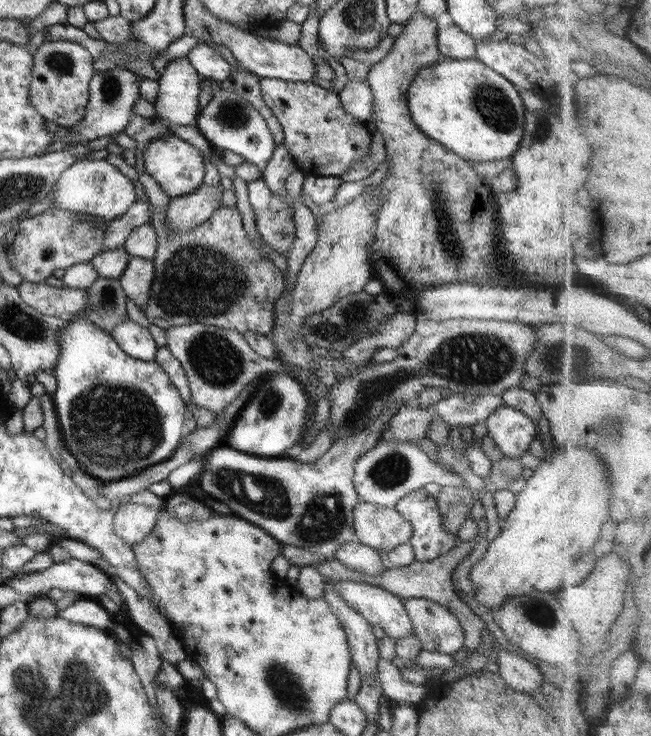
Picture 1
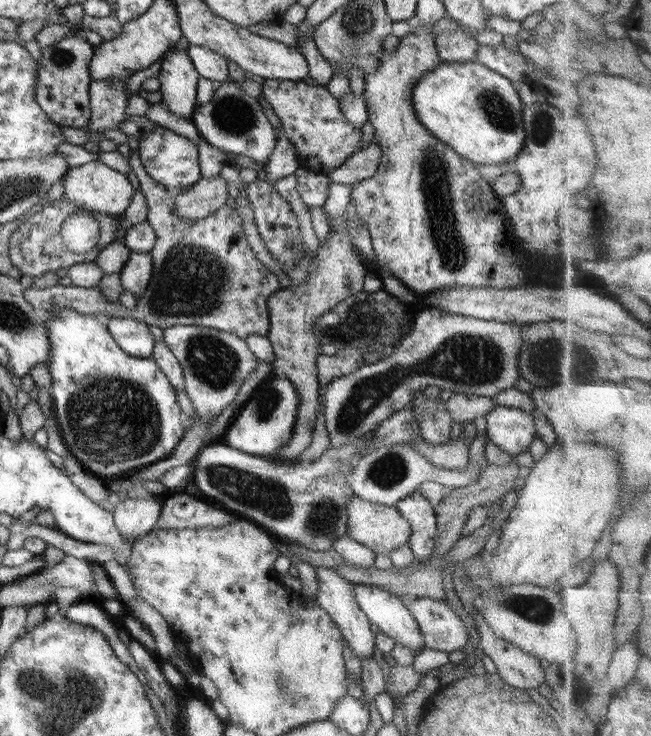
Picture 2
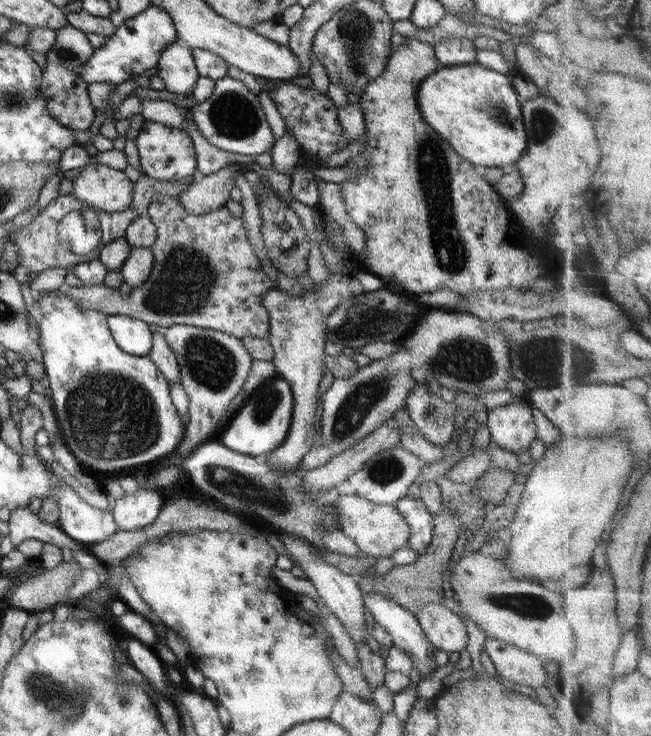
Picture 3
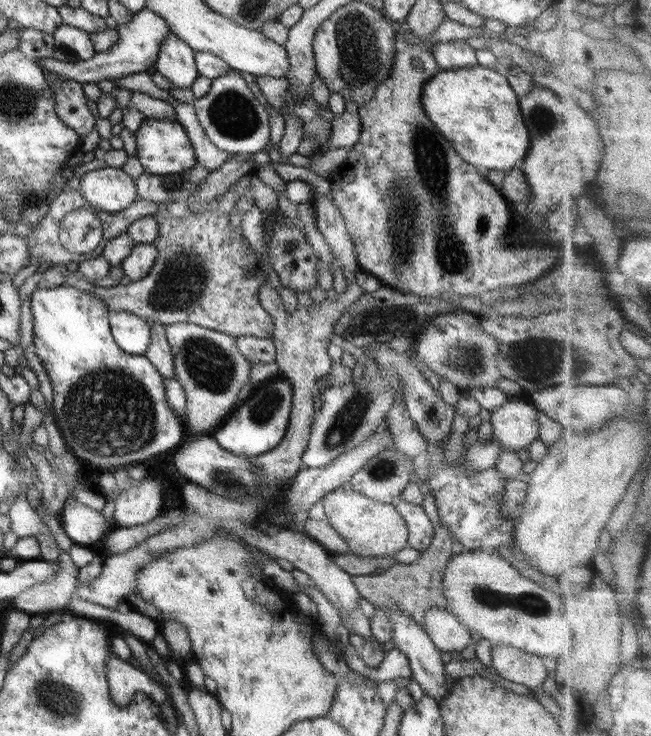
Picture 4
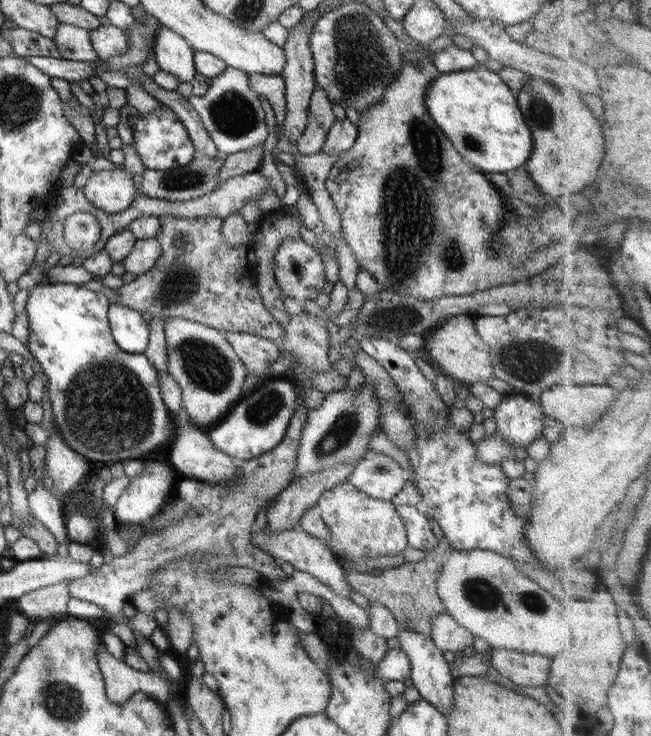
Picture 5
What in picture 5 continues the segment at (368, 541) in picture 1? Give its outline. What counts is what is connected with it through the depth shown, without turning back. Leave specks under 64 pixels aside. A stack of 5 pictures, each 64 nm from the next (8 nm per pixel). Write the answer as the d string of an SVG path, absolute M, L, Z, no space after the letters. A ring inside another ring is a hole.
M346 480L324 490L316 505L321 510L322 521L330 530L330 540L326 540L326 544L338 560L356 561L395 555L408 548L404 520L398 515L392 501L370 498Z

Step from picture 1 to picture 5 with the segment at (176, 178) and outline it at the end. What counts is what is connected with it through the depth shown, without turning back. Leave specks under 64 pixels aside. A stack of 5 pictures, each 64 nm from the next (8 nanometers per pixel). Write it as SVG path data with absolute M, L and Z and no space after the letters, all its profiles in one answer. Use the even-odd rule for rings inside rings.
M160 102L160 108L154 112L138 112L138 122L134 130L134 148L140 155L144 167L149 170L168 171L187 166L195 156L195 147L188 137L186 128L178 120L176 112Z

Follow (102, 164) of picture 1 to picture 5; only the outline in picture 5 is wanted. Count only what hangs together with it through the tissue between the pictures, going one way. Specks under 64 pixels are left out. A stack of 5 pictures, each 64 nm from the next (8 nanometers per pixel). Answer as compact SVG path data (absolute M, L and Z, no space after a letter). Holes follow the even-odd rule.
M117 169L93 172L83 188L83 194L93 206L107 213L130 209L140 195L132 177Z

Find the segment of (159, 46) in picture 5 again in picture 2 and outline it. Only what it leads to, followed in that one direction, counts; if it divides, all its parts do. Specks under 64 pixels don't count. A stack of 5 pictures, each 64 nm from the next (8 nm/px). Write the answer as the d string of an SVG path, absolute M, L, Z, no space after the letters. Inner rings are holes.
M172 47L162 57L160 80L160 94L162 104L178 114L186 121L192 121L191 116L196 103L196 86L199 74L186 50Z

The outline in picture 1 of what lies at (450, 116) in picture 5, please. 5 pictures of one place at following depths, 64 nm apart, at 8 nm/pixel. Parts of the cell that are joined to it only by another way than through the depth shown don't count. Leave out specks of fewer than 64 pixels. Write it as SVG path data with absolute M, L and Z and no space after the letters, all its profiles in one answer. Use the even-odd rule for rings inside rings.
M443 57L432 65L418 69L416 77L412 79L406 91L406 106L412 123L416 124L428 139L440 143L470 164L511 158L520 148L526 110L522 98L512 82L476 58Z

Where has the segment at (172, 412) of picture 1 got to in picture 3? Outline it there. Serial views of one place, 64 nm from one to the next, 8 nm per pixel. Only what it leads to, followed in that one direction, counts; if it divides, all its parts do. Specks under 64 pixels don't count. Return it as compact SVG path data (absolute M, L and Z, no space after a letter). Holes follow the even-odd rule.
M55 291L42 292L35 299L41 312L37 326L40 360L50 387L48 398L54 409L58 434L82 467L86 471L116 476L124 470L170 456L182 441L185 426L172 404L169 382L152 359L124 352L113 339L104 312L80 308L76 300Z

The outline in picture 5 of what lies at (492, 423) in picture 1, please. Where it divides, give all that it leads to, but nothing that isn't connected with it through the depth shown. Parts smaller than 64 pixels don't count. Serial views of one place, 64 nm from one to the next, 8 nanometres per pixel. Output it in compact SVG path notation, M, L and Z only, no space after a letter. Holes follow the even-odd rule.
M505 396L494 409L498 434L515 446L527 447L542 437L544 413L533 396Z

